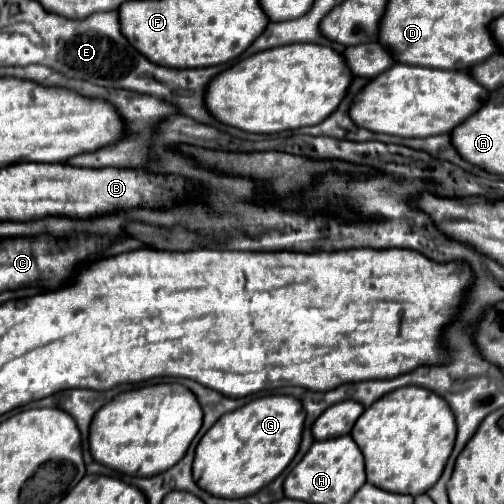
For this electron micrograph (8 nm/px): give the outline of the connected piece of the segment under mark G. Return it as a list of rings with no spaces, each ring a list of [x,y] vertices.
[[[269,394],[223,414],[201,438],[195,450],[193,480],[205,492],[221,498],[241,498],[271,484],[295,458],[301,442],[305,410],[287,394]]]

